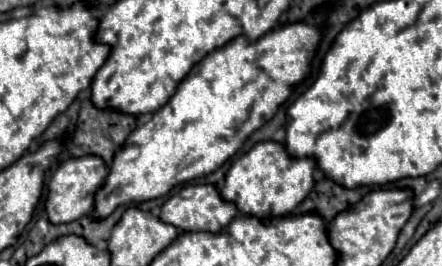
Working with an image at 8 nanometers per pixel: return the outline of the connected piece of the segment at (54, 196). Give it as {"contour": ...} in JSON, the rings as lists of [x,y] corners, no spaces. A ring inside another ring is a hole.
{"contour":[[[84,155],[84,157],[74,157],[64,163],[60,163],[52,179],[48,183],[48,199],[46,199],[46,213],[52,223],[72,223],[76,219],[82,219],[88,215],[94,207],[96,193],[104,187],[108,177],[108,167],[102,157],[98,155]]]}

